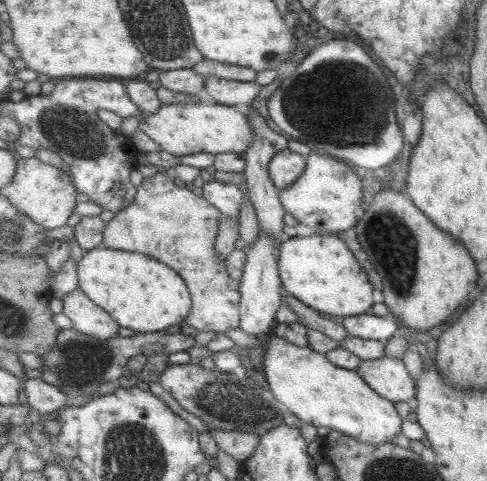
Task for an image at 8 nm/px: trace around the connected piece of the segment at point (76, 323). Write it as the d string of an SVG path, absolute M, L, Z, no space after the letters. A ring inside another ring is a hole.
M80 288L62 299L64 300L63 313L71 320L75 330L100 339L117 336L120 324Z

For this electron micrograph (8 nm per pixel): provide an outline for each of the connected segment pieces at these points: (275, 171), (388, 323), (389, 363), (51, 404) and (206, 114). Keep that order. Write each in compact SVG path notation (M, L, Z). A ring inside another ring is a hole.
M289 148L273 156L273 161L271 161L269 168L271 178L276 187L280 191L292 188L298 178L301 178L305 172L307 162L307 157L293 152Z
M362 314L340 320L351 336L367 340L387 342L399 328L397 320L387 317Z
M384 357L363 361L357 372L373 390L393 403L409 404L417 396L418 386L403 359Z
M30 379L24 384L27 405L40 414L47 414L66 409L70 398L59 387L40 379Z
M217 102L163 105L159 112L149 113L144 120L139 122L137 129L158 142L162 150L177 157L196 152L243 154L254 141L254 126L249 123L247 115L239 112L235 106Z

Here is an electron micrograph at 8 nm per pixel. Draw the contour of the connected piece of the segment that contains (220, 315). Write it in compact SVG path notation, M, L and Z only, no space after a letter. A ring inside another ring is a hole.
M157 172L143 179L135 200L107 223L103 244L109 249L149 254L178 271L186 279L193 299L191 312L183 323L197 331L223 333L241 326L242 291L240 282L231 276L227 263L220 257L216 247L222 217L222 210L213 206L198 190L175 186L173 177L169 177L166 172Z

